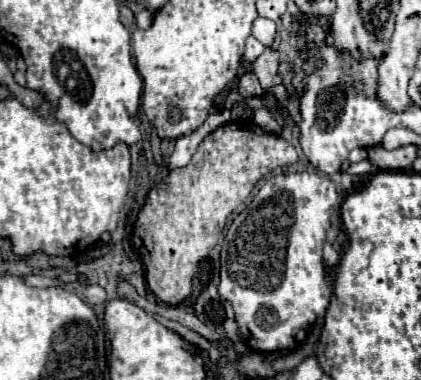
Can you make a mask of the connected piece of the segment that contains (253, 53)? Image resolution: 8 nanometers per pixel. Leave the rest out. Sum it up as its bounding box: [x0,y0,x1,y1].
[245,36,265,62]

